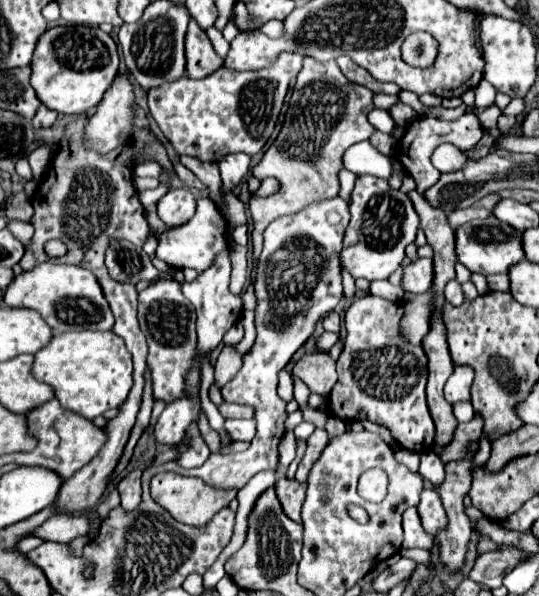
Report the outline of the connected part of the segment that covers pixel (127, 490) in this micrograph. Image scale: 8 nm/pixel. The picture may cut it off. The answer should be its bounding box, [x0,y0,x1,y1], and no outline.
[119,468,141,510]

